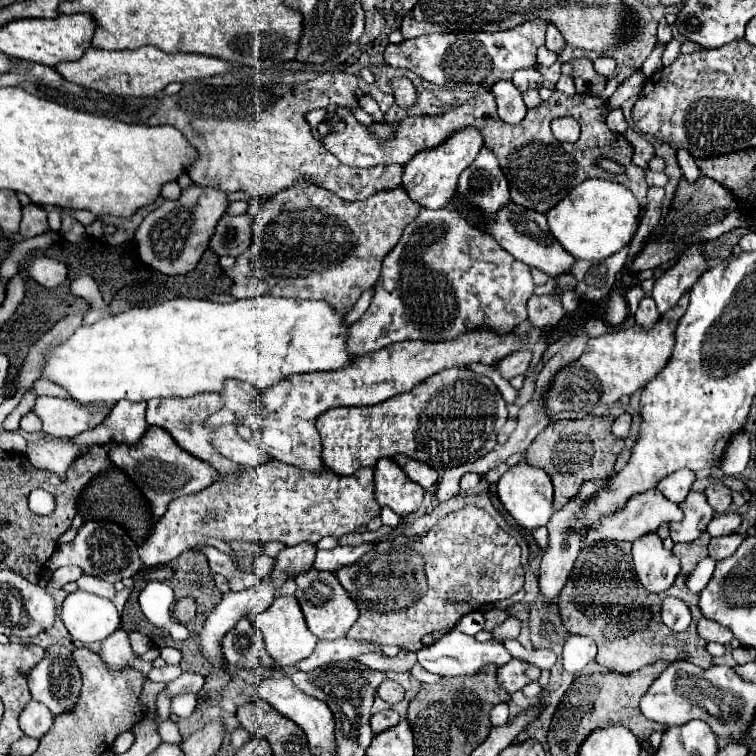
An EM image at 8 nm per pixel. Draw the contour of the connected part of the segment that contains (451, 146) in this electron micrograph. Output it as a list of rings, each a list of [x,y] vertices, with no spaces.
[[[464,128],[452,134],[442,146],[418,152],[406,166],[402,176],[402,188],[422,208],[444,208],[456,194],[458,176],[474,162],[482,148],[482,134],[476,128]]]

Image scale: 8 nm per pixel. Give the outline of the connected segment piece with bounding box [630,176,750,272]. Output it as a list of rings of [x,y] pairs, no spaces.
[[[700,176],[696,182],[686,182],[682,178],[676,188],[676,196],[672,200],[666,220],[660,222],[658,230],[650,234],[644,250],[634,258],[630,270],[642,272],[642,270],[658,268],[660,264],[682,254],[690,244],[714,240],[730,232],[732,228],[746,226],[748,220],[750,220],[750,214],[746,214],[744,210],[738,210],[738,200],[734,200],[734,194],[728,188],[722,188],[722,184],[718,184],[716,180],[710,180],[708,176]]]

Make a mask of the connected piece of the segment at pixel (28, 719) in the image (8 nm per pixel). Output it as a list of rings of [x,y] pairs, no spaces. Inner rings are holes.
[[[30,700],[26,704],[26,708],[22,710],[18,722],[20,722],[20,730],[26,736],[40,738],[40,736],[44,736],[50,730],[52,720],[54,720],[54,716],[52,716],[52,712],[44,704]]]

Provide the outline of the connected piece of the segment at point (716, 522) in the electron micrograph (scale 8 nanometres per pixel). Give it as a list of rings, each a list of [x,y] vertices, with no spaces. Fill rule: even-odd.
[[[728,512],[728,514],[716,514],[712,518],[712,522],[708,524],[708,534],[710,536],[724,536],[724,534],[732,534],[738,530],[738,526],[742,524],[742,518],[738,512]]]

